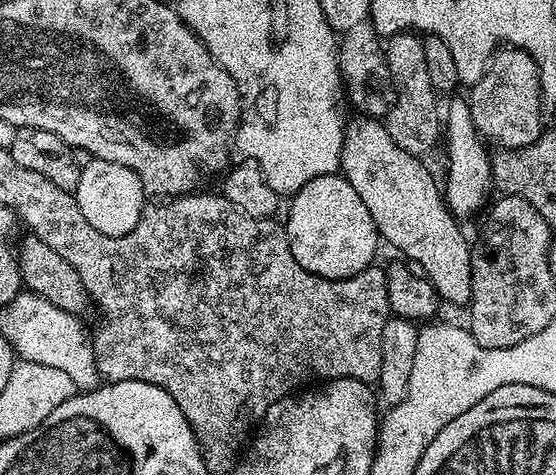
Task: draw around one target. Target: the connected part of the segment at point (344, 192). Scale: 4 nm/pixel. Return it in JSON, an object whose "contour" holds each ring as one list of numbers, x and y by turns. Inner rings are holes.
{"contour":[[338,173,320,175,289,198,290,214,284,217,288,243,296,263,304,271,335,281,356,275,375,264,380,238,378,228,364,207,364,199,356,195,356,187]]}

